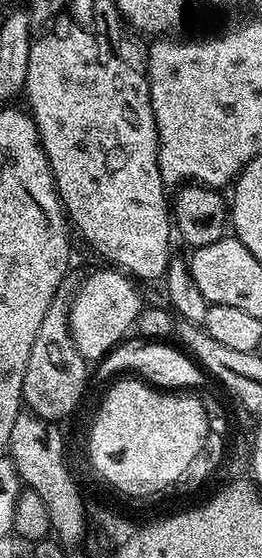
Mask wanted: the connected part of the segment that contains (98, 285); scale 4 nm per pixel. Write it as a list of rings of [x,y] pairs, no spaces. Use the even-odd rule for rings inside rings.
[[[119,268],[104,269],[108,270],[96,270],[85,280],[84,287],[71,296],[68,307],[69,332],[73,342],[82,357],[92,364],[100,362],[129,337],[146,305],[145,299],[140,299],[140,290],[136,287],[139,285],[129,275]]]

